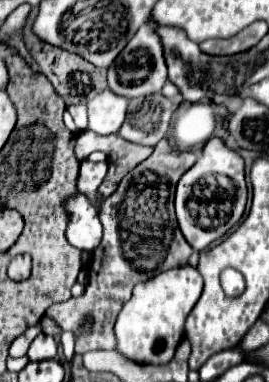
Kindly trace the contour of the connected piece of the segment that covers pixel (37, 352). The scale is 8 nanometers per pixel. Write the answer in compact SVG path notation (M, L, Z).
M39 334L31 342L31 348L29 348L27 356L31 360L49 360L49 358L55 358L57 356L57 342L51 336L47 336L47 334Z

